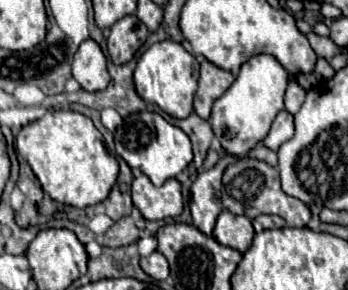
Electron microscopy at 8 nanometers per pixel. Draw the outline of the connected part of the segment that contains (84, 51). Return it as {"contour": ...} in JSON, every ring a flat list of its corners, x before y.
{"contour":[[86,39,78,47,74,55,74,63,72,63,72,75,84,91,92,93,92,91,102,91,108,87,110,75,106,69,106,57,96,41]]}

